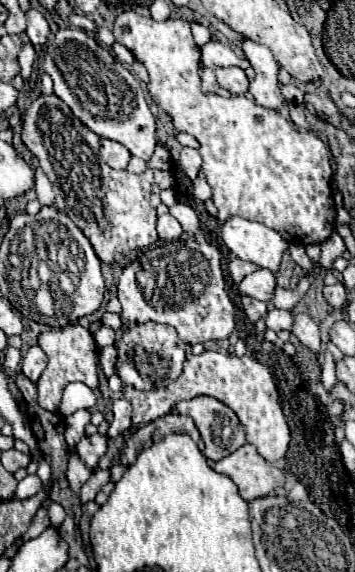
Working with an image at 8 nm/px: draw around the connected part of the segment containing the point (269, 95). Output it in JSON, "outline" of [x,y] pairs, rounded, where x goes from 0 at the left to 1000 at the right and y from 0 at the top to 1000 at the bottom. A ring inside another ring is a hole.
{"outline":[[[679,63],[673,80],[679,80],[679,91],[690,94],[690,101],[707,108],[707,115],[724,126],[718,140],[701,147],[701,161],[713,164],[718,178],[730,185],[786,192],[803,175],[792,168],[792,147],[780,140],[786,112],[775,108],[769,94],[758,91],[758,84],[746,84],[741,77],[724,77],[718,70],[707,70],[696,63]]]}

